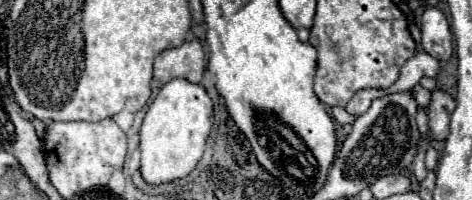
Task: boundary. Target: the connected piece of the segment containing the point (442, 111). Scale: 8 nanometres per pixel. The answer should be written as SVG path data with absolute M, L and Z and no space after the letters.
M434 89L428 105L428 117L430 117L430 135L438 141L444 141L448 137L448 125L450 125L450 115L454 111L456 101L452 99L450 93L442 89Z

